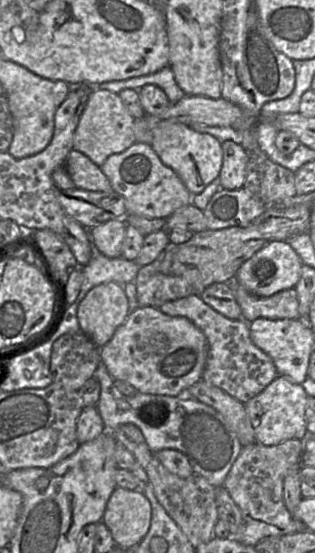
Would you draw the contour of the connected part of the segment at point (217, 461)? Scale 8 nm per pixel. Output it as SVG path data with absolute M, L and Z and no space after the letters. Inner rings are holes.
M101 360L93 377L100 383L100 396L95 407L102 418L105 431L113 431L122 424L133 424L140 429L153 453L163 449L178 450L187 457L194 474L203 476L214 487L223 486L228 472L241 452L242 445L219 412L197 399L185 396L185 394L172 397L137 392L133 396L125 396L115 387L114 379Z

